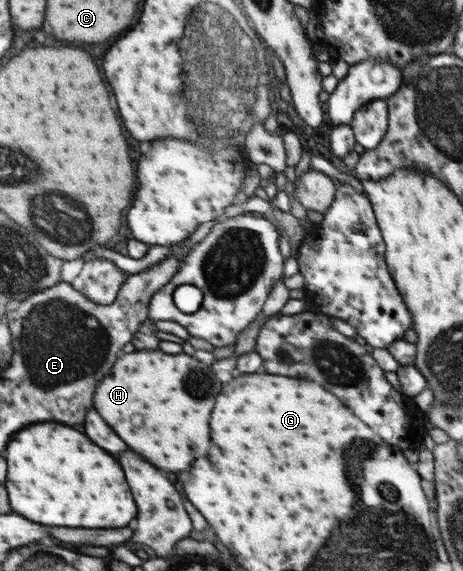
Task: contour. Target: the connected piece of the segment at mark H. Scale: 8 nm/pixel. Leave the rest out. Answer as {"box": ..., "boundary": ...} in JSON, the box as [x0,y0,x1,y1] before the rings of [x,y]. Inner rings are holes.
{"box":[94,351,220,473],"boundary":[[[136,351],[118,357],[110,369],[110,375],[98,383],[94,391],[94,409],[98,409],[98,413],[110,421],[110,425],[114,425],[114,433],[118,433],[118,437],[122,437],[122,441],[126,441],[134,453],[142,453],[146,461],[154,461],[154,465],[158,465],[162,471],[176,473],[188,469],[194,459],[206,455],[206,449],[210,445],[208,417],[218,391],[220,381],[216,381],[210,367],[190,355]],[[134,417],[140,417],[140,423],[134,423]]]}

